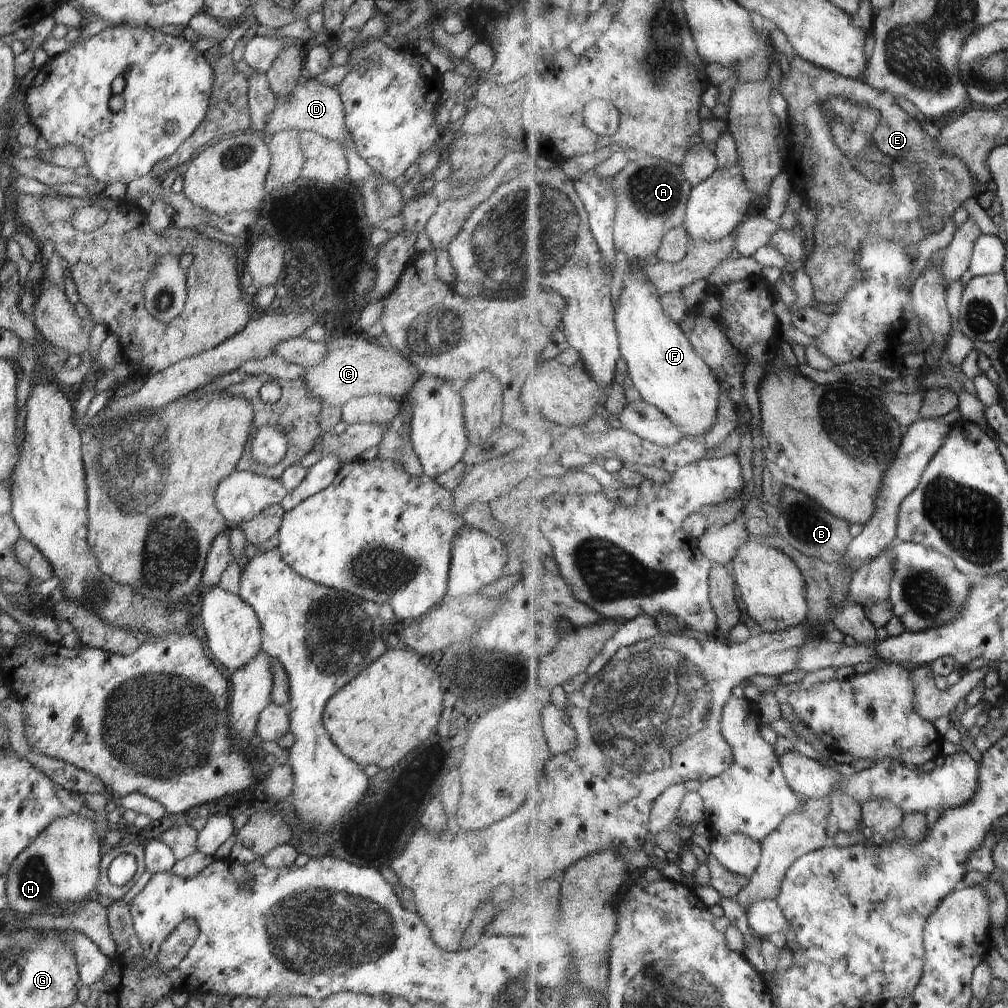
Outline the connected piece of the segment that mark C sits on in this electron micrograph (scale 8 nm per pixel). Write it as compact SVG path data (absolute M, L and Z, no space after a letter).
M365 336L333 338L325 342L328 353L320 364L305 368L302 379L309 392L324 407L343 407L349 400L366 395L384 395L403 402L406 394L420 378L420 372L394 347L375 344Z

